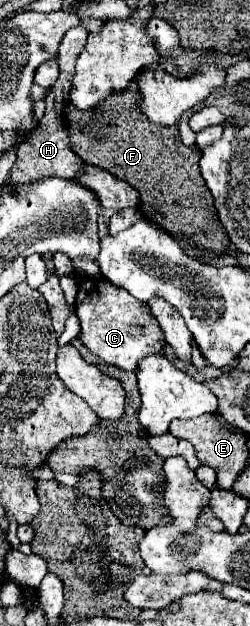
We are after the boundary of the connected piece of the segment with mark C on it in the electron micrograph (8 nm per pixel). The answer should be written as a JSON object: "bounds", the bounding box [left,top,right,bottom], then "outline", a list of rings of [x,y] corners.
{"bounds":[54,253,164,371],"outline":[[[54,253],[54,265],[58,275],[74,277],[78,283],[76,293],[76,315],[80,319],[80,341],[84,347],[108,365],[124,371],[138,371],[138,361],[150,353],[164,353],[164,331],[154,319],[148,303],[140,303],[122,287],[112,285],[104,277],[78,277],[70,259],[62,253]]]}

